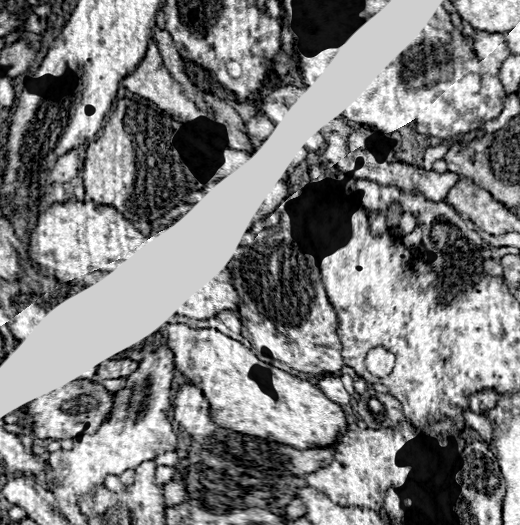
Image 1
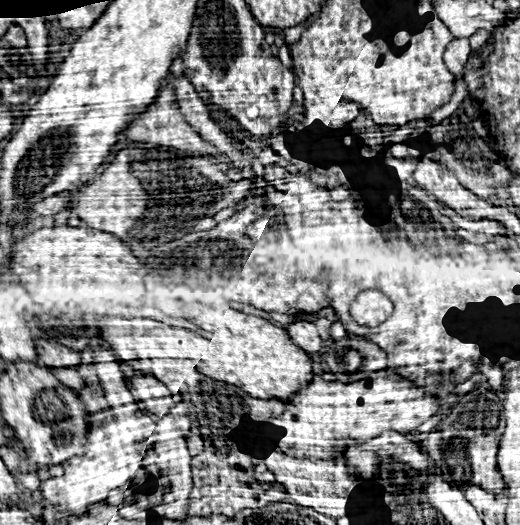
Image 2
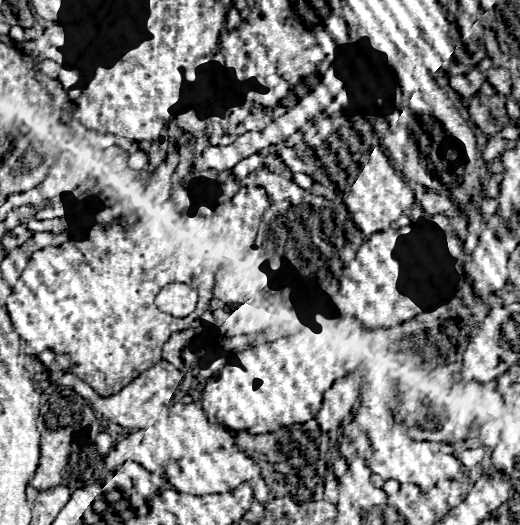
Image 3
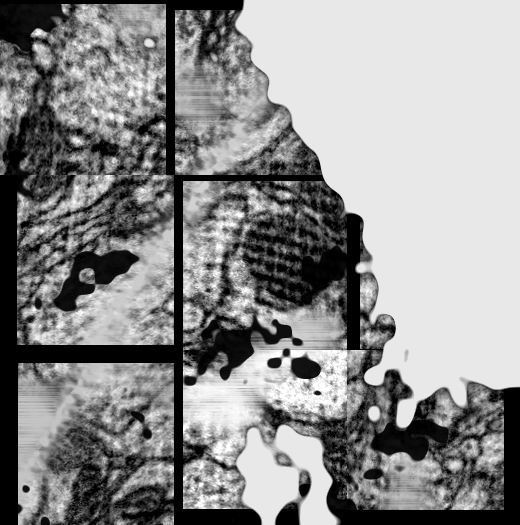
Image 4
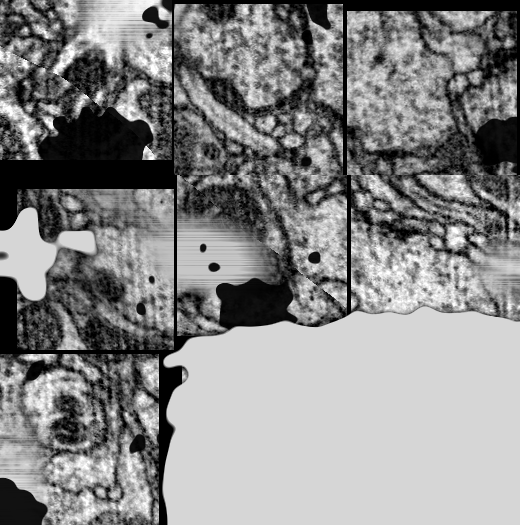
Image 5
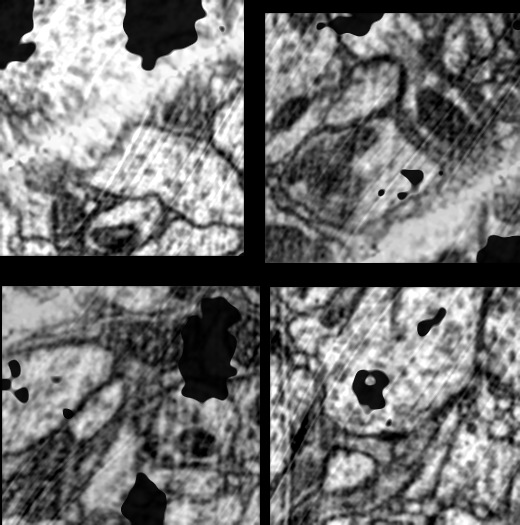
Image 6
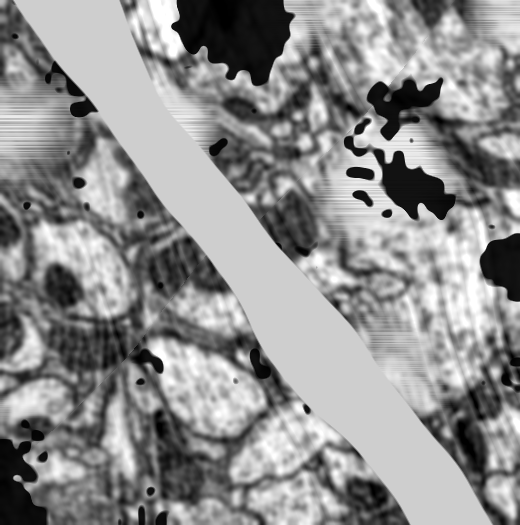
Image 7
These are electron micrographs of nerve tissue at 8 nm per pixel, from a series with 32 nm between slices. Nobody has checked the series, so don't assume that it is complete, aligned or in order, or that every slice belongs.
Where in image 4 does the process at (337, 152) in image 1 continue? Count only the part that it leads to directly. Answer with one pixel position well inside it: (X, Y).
(200, 132)

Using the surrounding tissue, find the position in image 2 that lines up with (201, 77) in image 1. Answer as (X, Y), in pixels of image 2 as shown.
(222, 118)

